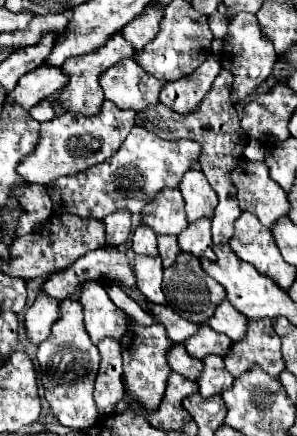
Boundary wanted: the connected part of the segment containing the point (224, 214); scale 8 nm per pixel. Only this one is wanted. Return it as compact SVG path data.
M220 70L216 80L212 82L210 92L202 98L200 106L190 114L178 114L178 112L170 110L164 104L156 104L154 108L150 106L150 108L136 114L136 124L138 126L162 136L164 140L182 140L180 136L192 136L188 140L194 140L194 142L198 142L202 146L198 164L202 166L204 176L208 178L210 186L218 194L218 206L216 206L214 218L212 218L212 240L214 240L214 244L226 244L230 240L230 236L234 232L234 220L242 212L238 208L234 188L230 184L230 168L234 168L234 164L238 164L238 160L242 158L244 146L248 144L248 136L244 134L244 130L240 126L238 112L236 112L234 102L230 98L232 82L234 80L232 80L230 72Z

